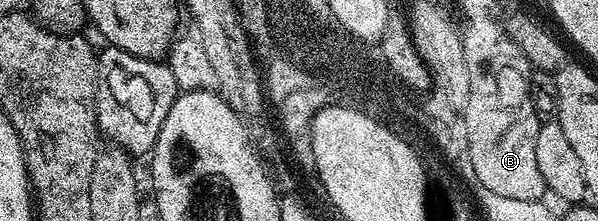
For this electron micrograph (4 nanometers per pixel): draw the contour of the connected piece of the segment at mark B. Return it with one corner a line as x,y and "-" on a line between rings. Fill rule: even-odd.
485,16
485,62
483,78
479,78
479,90
469,90
469,104
465,104
462,120
470,126
472,158
479,177
491,189
512,198
540,201
548,193
544,177
537,168
537,132
541,117
535,111
536,100
530,90
532,66
526,54
507,33
502,21

